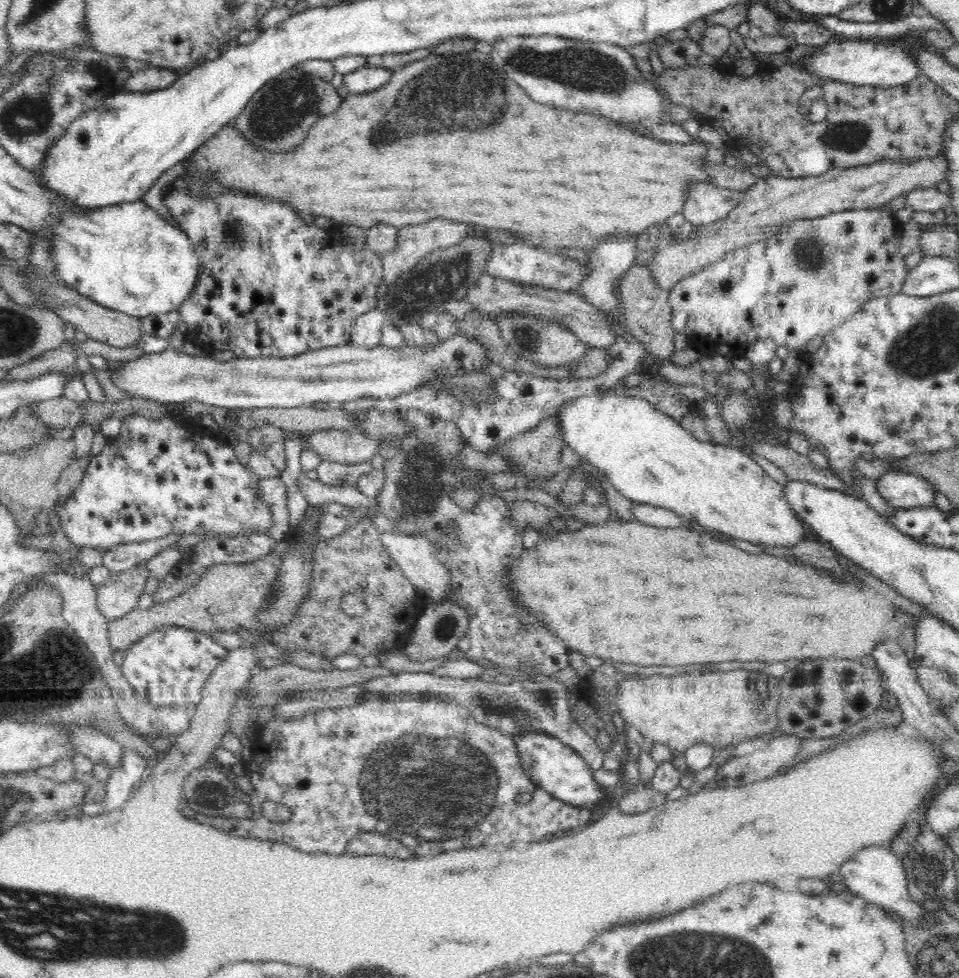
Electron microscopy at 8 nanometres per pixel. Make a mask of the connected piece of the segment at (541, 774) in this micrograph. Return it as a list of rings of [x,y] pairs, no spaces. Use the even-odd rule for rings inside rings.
[[[522,731],[516,735],[518,735],[516,748],[520,764],[534,786],[549,792],[565,803],[575,807],[588,807],[590,810],[604,800],[602,786],[596,784],[593,770],[572,747],[546,733]]]

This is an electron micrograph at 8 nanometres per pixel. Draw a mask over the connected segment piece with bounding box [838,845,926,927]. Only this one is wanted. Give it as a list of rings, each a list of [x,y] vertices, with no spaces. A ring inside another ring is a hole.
[[[870,845],[860,848],[839,868],[838,874],[844,878],[843,884],[848,891],[871,902],[886,912],[894,912],[901,920],[912,927],[920,926],[926,911],[920,902],[914,902],[908,893],[909,882],[901,859],[889,847]]]

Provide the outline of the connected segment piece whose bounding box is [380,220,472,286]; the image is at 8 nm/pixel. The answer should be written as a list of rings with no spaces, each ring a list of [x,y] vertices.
[[[430,220],[426,224],[400,228],[396,248],[380,256],[384,271],[384,286],[392,284],[396,278],[403,276],[404,272],[419,265],[420,260],[425,259],[425,256],[430,252],[458,244],[460,240],[464,240],[466,234],[470,232],[470,228],[472,226],[468,226],[468,224],[458,224],[458,222],[450,222],[450,220]]]

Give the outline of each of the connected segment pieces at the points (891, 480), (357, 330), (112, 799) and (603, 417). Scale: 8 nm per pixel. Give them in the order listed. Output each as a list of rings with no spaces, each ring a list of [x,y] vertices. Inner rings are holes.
[[[888,471],[875,482],[882,498],[892,508],[920,508],[934,504],[937,488],[922,477],[908,472]]]
[[[377,308],[366,312],[366,314],[360,314],[352,325],[350,342],[359,347],[380,345],[381,330],[386,323],[385,313]]]
[[[125,749],[122,762],[112,770],[105,784],[105,797],[100,802],[92,802],[92,804],[82,802],[79,806],[82,809],[82,815],[102,816],[102,814],[120,810],[147,775],[151,764],[136,750]]]
[[[612,391],[591,394],[563,402],[556,416],[559,418],[563,442],[589,464],[596,466],[620,494],[634,503],[673,510],[688,521],[693,520],[704,528],[752,545],[792,548],[802,540],[813,539],[810,528],[796,516],[787,501],[785,487],[772,480],[750,457],[749,451],[696,440],[689,431],[682,428],[680,422],[656,410],[644,398]]]

